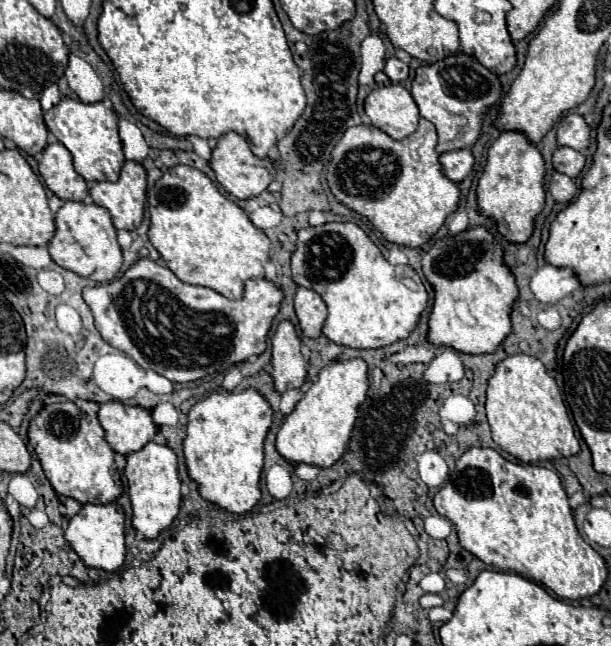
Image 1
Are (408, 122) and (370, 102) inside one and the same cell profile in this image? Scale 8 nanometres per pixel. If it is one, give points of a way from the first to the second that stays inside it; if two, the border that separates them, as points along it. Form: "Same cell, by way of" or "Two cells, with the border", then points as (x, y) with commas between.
Same cell, by way of (391, 120)

